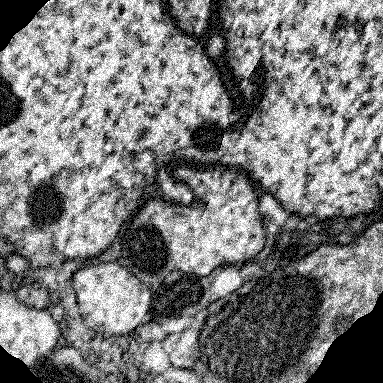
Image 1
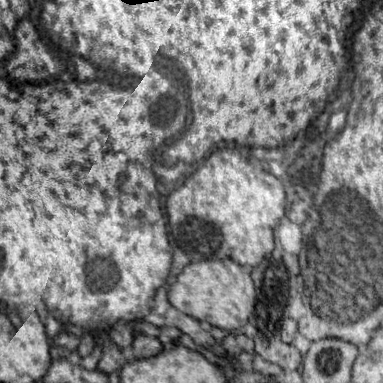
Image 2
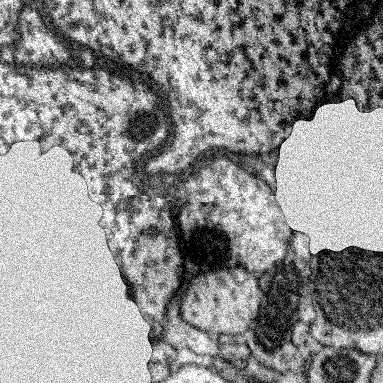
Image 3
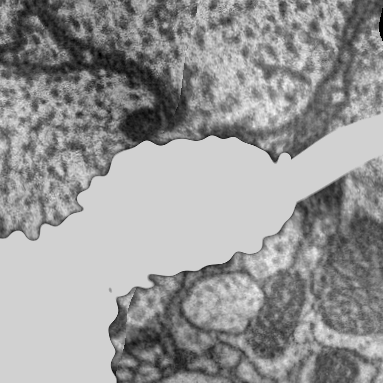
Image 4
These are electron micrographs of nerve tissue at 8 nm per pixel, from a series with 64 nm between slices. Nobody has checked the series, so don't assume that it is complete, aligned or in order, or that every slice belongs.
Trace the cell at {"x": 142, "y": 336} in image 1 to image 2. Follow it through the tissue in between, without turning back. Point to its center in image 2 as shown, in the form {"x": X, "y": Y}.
{"x": 289, "y": 329}

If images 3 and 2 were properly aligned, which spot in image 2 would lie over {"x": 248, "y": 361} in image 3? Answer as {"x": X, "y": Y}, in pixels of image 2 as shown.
{"x": 248, "y": 357}

